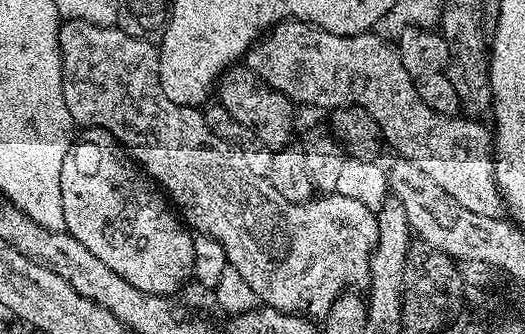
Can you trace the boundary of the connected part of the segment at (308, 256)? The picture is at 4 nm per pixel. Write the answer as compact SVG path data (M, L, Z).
M66 20L58 29L58 45L62 48L62 97L75 125L81 126L83 129L103 128L114 135L118 139L118 143L137 161L143 173L165 193L169 203L180 213L181 219L195 233L216 238L216 242L220 242L220 246L224 246L227 265L239 272L240 277L244 278L244 282L251 287L253 295L265 307L274 308L277 312L289 312L307 318L322 318L325 317L328 309L338 301L339 296L349 289L346 288L349 284L358 284L361 280L362 283L369 281L370 255L373 254L378 241L376 213L353 198L339 195L335 195L333 198L314 198L304 204L288 202L288 198L284 198L284 194L280 194L280 190L273 188L263 173L261 176L256 169L250 168L249 162L246 161L247 153L243 149L229 144L226 140L216 138L216 134L212 134L205 115L197 107L177 104L172 102L172 98L168 98L168 94L164 94L158 77L158 48L150 45L146 40L141 40L138 36L129 36L120 29L121 27L118 26L101 28L98 24L89 24L83 20Z

